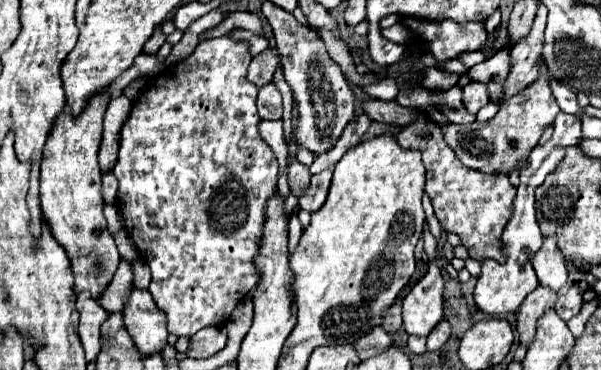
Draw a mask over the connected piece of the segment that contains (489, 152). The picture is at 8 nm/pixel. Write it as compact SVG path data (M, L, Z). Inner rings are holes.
M541 68L541 70L543 72L537 78L537 82L527 86L517 96L505 100L501 104L501 110L495 102L489 102L481 112L477 112L479 122L441 126L447 144L453 148L453 152L465 166L487 172L487 174L497 174L497 172L509 174L515 168L519 168L519 170L525 168L525 164L529 162L529 154L539 144L543 130L549 126L549 120L555 118L557 112L560 112L559 104L555 102L555 96L551 94L549 82L545 78L547 68ZM481 122L487 122L487 124L481 124Z

